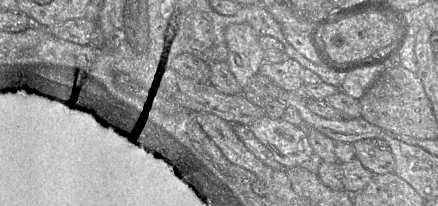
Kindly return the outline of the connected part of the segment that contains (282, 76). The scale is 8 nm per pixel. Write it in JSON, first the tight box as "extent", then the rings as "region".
{"extent":[259,58,304,92],"region":[[[287,58],[279,63],[264,61],[259,72],[269,77],[283,90],[302,92],[304,67],[295,59]]]}

